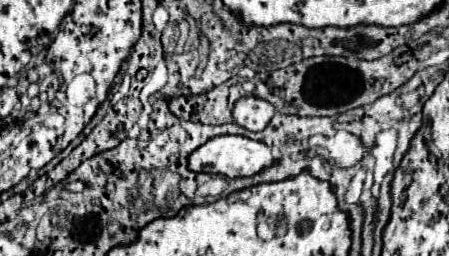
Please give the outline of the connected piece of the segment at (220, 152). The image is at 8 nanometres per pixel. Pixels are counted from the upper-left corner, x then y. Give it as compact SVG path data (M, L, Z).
M221 135L215 139L209 139L203 147L191 153L189 157L189 169L199 173L213 173L213 175L223 175L229 179L235 177L253 177L255 173L261 173L263 169L275 165L277 157L273 155L271 147L261 143L261 141L251 141L241 135Z

